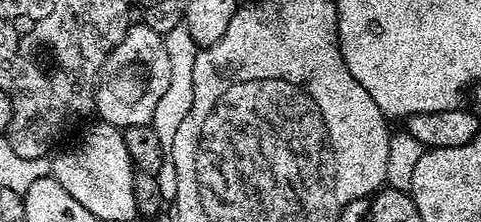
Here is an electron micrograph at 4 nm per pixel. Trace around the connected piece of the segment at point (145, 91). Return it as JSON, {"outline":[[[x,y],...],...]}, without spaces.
{"outline":[[[134,25],[104,60],[102,70],[96,75],[98,86],[93,87],[97,117],[119,128],[151,125],[156,104],[160,104],[160,96],[168,92],[168,80],[172,80],[165,37],[147,26]]]}

